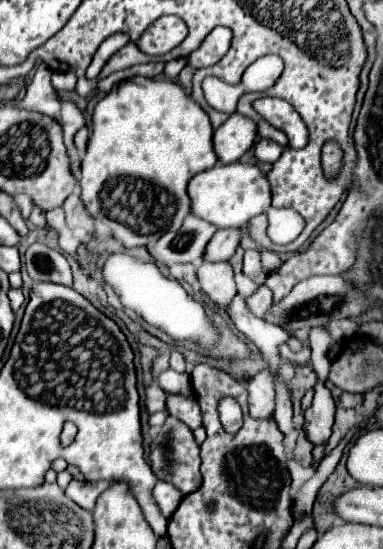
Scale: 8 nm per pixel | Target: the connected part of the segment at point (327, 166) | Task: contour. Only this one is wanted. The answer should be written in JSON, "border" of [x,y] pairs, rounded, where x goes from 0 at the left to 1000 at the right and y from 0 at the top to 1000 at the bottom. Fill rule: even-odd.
{"border":[[[856,255],[841,270],[841,310],[856,328],[883,324],[893,306],[893,273],[877,255]]]}

